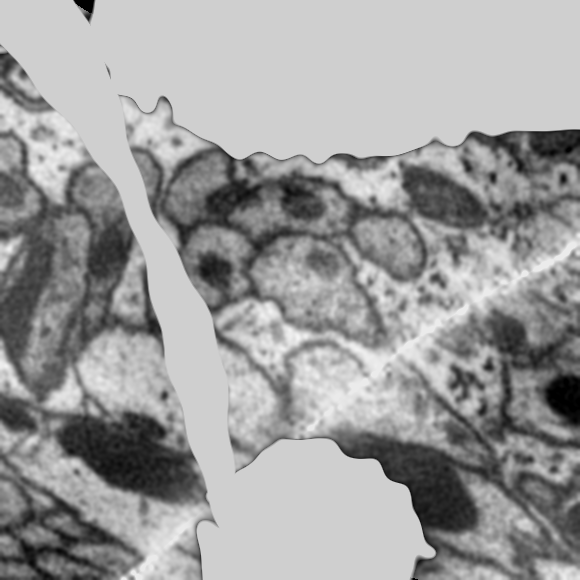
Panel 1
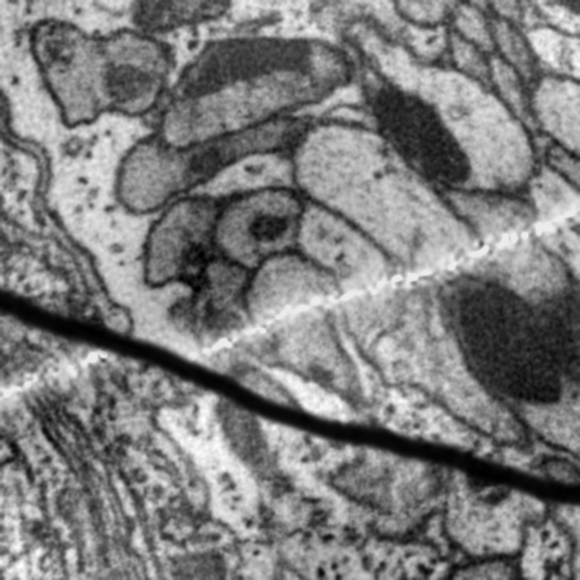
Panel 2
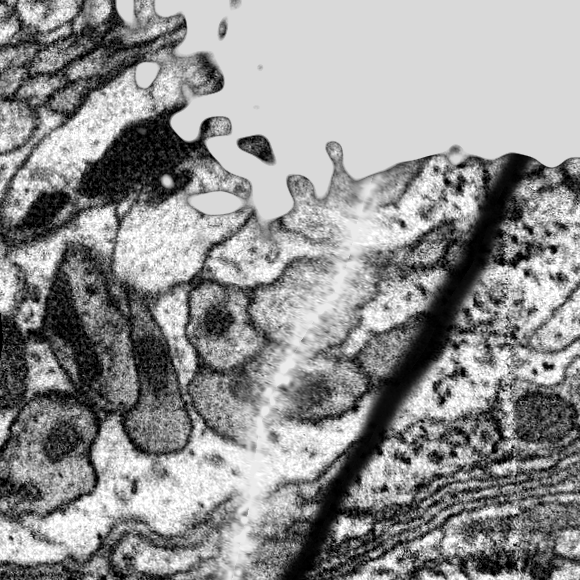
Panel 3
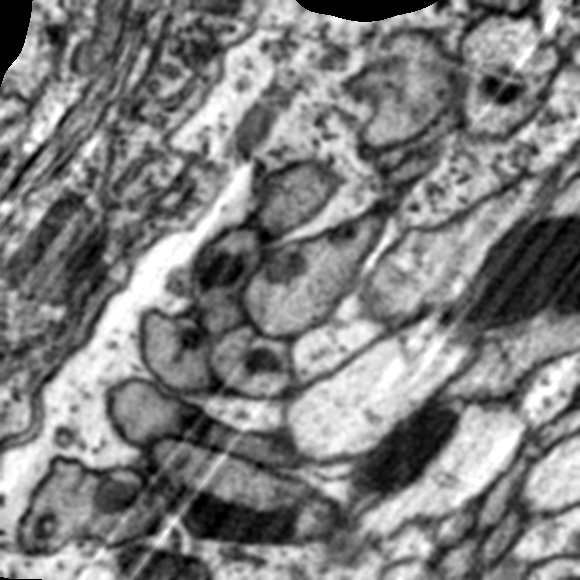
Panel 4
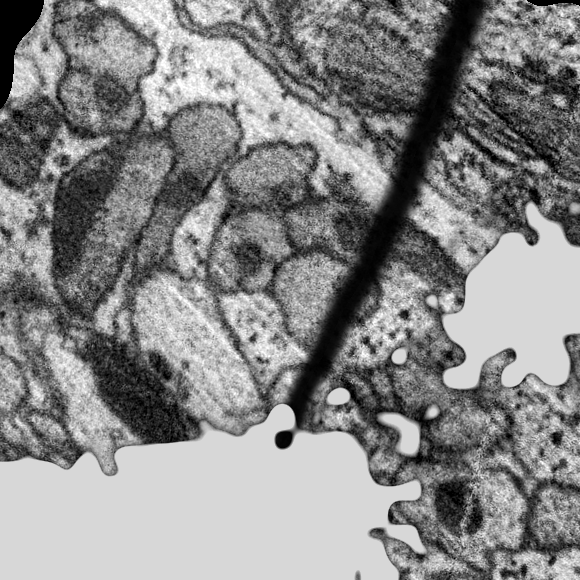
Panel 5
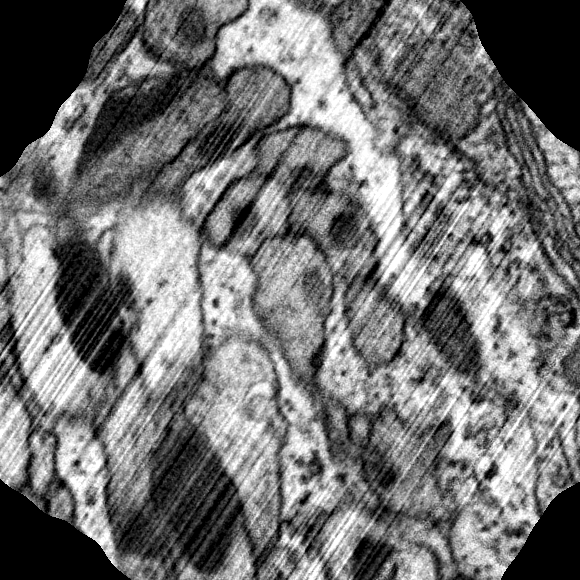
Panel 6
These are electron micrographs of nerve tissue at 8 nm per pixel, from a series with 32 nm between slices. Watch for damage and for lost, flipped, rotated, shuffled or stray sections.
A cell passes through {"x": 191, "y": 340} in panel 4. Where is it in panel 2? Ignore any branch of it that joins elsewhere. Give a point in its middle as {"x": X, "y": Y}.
{"x": 180, "y": 244}

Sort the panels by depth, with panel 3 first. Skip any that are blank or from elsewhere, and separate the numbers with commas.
3, 1, 6, 5, 2, 4

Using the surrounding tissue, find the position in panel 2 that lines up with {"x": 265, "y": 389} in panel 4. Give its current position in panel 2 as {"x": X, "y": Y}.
{"x": 275, "y": 198}

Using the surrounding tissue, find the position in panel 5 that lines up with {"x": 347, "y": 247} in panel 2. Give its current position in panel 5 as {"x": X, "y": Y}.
{"x": 260, "y": 344}

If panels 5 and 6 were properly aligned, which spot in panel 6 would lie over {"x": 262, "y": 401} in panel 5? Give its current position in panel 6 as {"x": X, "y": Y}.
{"x": 201, "y": 362}

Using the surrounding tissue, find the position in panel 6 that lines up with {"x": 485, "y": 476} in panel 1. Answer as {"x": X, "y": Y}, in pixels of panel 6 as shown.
{"x": 252, "y": 547}

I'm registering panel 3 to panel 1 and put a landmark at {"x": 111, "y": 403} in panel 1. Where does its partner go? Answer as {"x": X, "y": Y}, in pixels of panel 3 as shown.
{"x": 145, "y": 210}

